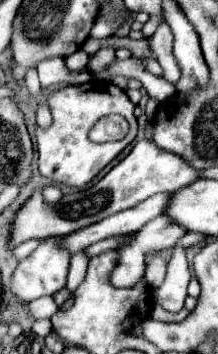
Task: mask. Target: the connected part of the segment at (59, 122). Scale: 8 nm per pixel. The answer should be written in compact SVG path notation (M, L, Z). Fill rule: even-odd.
M91 80L89 90L83 90L81 86L67 86L61 90L55 90L49 94L49 108L53 114L53 124L47 130L37 128L37 152L39 152L39 172L57 184L67 186L85 186L89 184L113 158L117 158L127 144L131 144L137 136L137 118L133 116L135 104L127 98L127 94L117 88L111 82L103 80ZM107 114L121 114L131 130L129 134L119 142L107 142L107 144L93 144L87 134L93 128L93 124L107 116Z

